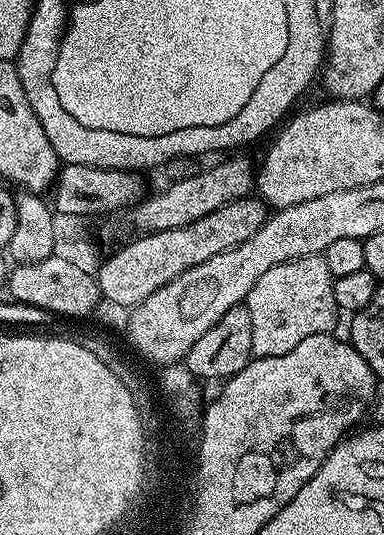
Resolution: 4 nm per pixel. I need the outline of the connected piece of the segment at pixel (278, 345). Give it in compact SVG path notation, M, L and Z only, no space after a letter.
M311 254L301 259L270 268L249 291L246 299L252 320L254 358L273 358L285 355L311 335L334 332L339 312L333 299L334 277L322 254Z

